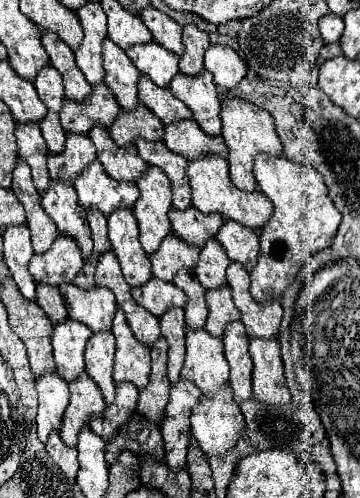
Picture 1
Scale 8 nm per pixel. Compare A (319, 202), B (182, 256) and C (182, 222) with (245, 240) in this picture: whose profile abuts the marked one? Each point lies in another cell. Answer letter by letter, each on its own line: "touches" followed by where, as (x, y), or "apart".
A: touches (258, 251)
B: apart
C: touches (220, 228)

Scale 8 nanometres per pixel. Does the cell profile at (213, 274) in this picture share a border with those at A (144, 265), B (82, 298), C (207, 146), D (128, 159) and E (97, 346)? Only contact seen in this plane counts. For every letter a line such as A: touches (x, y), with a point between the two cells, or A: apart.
A: apart
B: apart
C: apart
D: apart
E: apart

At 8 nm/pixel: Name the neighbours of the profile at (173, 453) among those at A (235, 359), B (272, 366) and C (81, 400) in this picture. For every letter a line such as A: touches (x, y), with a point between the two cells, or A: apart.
A: apart
B: apart
C: apart

